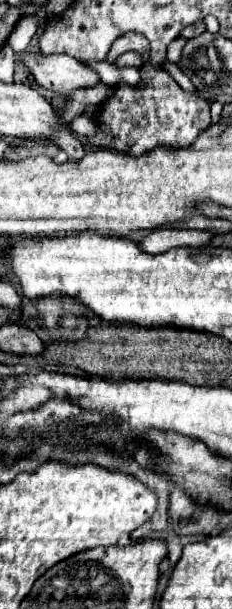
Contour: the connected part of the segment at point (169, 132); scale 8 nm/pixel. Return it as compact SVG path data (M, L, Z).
M142 65L142 79L146 81L142 91L136 91L132 85L120 83L116 93L102 105L98 123L100 131L90 135L92 145L114 147L128 155L140 157L150 153L158 145L168 147L188 147L196 141L198 133L210 125L210 105L204 97L184 91L168 71L162 67Z

